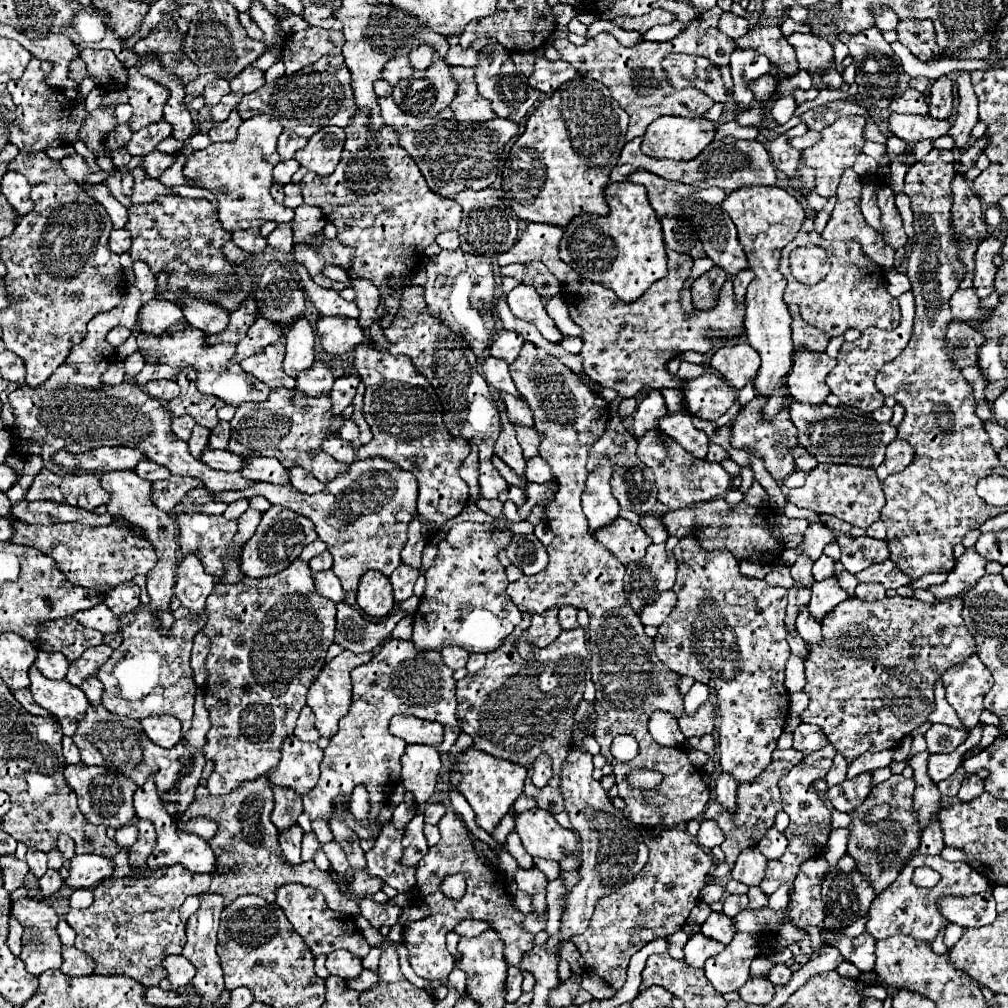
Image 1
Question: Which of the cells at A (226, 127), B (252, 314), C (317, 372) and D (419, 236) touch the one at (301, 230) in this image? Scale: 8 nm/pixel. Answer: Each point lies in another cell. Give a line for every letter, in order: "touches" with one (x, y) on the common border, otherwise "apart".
A: apart
B: apart
C: apart
D: touches (318, 207)

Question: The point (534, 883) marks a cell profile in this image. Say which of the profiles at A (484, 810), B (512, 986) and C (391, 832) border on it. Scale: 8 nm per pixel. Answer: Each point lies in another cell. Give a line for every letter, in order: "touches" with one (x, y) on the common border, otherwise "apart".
A: apart
B: apart
C: apart

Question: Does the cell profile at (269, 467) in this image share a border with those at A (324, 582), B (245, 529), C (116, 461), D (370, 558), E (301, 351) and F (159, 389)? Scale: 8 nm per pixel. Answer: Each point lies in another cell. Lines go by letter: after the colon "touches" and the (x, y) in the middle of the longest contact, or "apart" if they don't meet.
A: apart
B: apart
C: apart
D: touches (272, 483)
E: apart
F: apart

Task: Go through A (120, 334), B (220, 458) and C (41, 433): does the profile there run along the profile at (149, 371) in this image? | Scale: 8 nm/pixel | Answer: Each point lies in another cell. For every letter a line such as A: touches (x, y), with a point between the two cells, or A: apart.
A: apart
B: apart
C: touches (137, 385)

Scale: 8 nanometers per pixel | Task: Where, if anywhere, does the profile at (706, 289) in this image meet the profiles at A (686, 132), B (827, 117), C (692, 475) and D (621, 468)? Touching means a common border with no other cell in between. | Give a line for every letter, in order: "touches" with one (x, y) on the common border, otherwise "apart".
A: apart
B: apart
C: apart
D: apart

